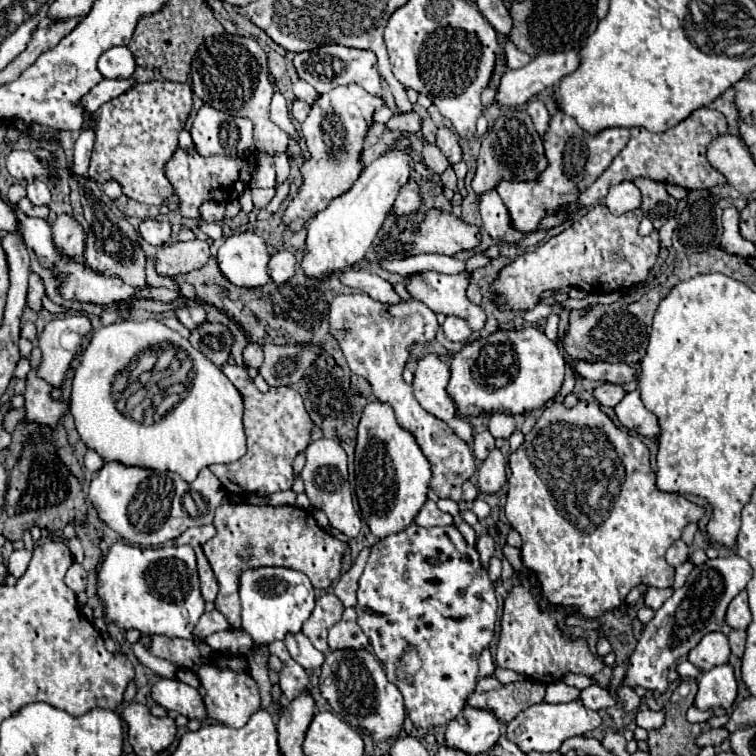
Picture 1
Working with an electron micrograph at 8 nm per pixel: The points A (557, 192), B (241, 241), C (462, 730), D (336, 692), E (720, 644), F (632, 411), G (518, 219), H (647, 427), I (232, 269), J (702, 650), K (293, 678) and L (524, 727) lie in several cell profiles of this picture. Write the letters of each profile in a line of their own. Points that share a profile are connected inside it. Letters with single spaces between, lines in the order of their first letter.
A G
B I
C
D
E J
F H
K
L

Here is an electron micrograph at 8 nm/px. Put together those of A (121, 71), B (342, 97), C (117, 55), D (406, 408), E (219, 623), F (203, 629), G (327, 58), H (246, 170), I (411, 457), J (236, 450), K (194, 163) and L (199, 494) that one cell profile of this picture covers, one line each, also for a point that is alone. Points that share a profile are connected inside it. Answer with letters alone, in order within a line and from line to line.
A C
B
D
E F
G
H K
I
J
L

